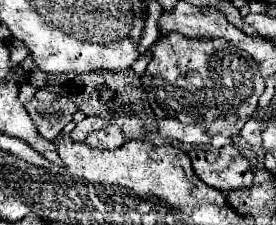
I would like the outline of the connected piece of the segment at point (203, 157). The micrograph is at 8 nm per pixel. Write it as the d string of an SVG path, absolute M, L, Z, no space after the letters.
M233 145L221 147L219 151L191 149L187 155L199 179L215 189L235 191L253 185L253 171L247 169L247 159Z

